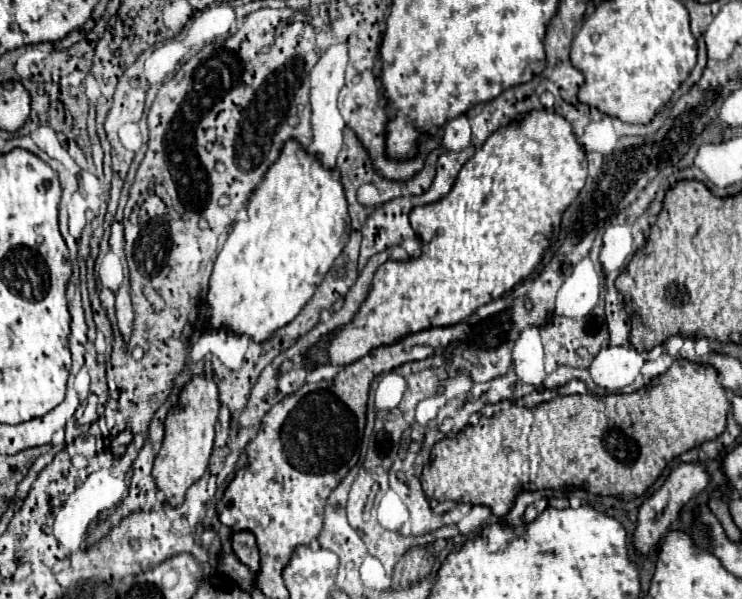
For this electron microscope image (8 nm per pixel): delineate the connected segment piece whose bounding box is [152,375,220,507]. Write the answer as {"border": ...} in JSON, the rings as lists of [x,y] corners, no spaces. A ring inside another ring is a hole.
{"border":[[[204,375],[194,377],[184,391],[180,393],[180,403],[170,411],[166,419],[166,433],[162,441],[162,449],[156,455],[152,477],[158,489],[166,495],[168,505],[178,507],[184,501],[184,495],[190,485],[194,485],[208,469],[208,459],[214,447],[214,425],[218,417],[220,401],[218,387],[214,379],[206,379]]]}

